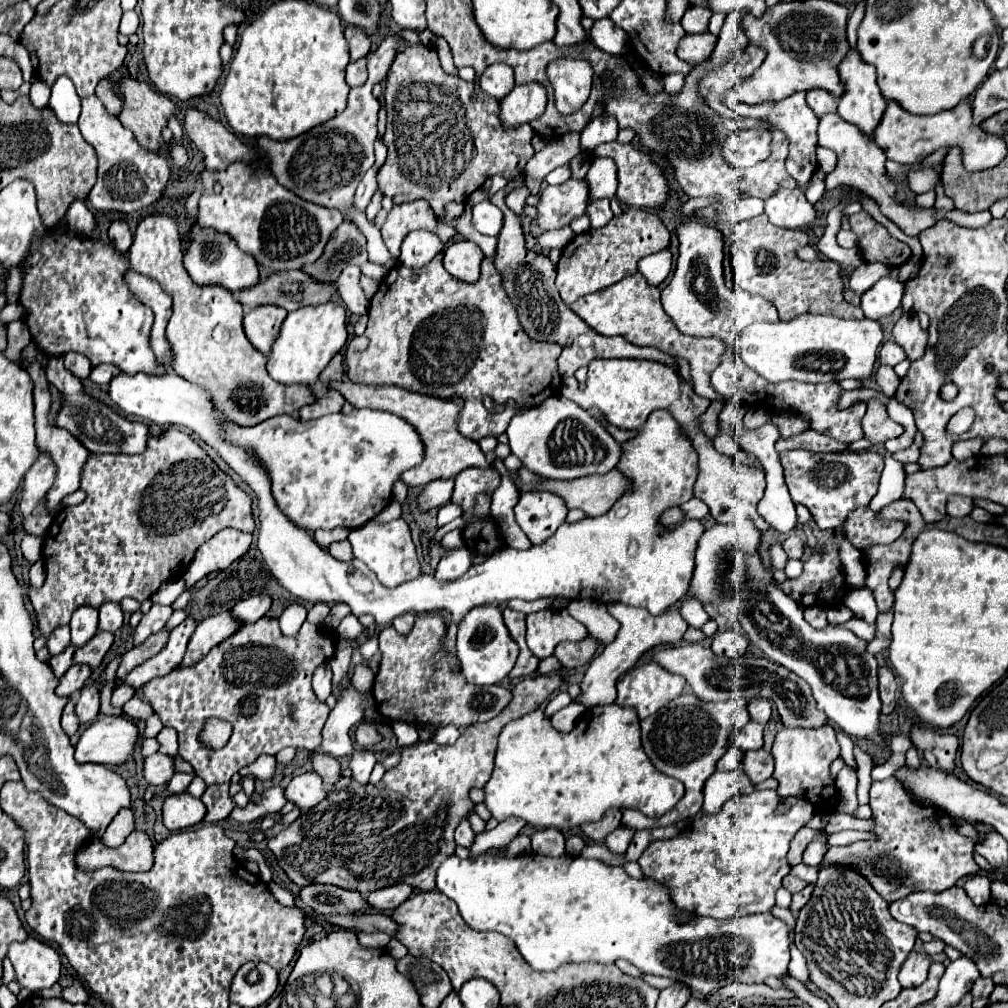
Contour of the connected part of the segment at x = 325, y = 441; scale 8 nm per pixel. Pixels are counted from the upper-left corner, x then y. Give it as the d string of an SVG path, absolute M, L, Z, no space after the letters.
M376 408L352 410L350 414L328 414L316 420L302 422L288 414L274 416L256 426L244 428L224 418L220 426L226 430L226 442L250 450L258 464L266 470L272 486L272 498L282 514L296 526L314 532L318 528L358 528L380 514L392 500L392 488L400 480L400 474L418 466L424 460L424 444L416 428L404 418Z

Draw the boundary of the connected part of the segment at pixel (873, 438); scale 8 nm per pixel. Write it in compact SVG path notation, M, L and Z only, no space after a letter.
M868 400L868 412L864 416L864 438L870 444L884 444L886 440L900 436L902 432L904 428L888 416L886 406L880 400Z

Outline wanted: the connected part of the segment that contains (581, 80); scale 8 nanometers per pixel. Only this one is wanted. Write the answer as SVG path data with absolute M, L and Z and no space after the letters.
M564 56L550 62L546 74L554 88L556 108L562 114L578 112L586 102L586 98L590 96L592 74L594 74L590 64L584 60L574 60Z

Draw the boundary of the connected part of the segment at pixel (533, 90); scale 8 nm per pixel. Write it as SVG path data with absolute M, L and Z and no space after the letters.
M522 84L516 86L508 96L500 102L500 122L506 130L518 128L540 118L546 110L546 90L544 86Z

